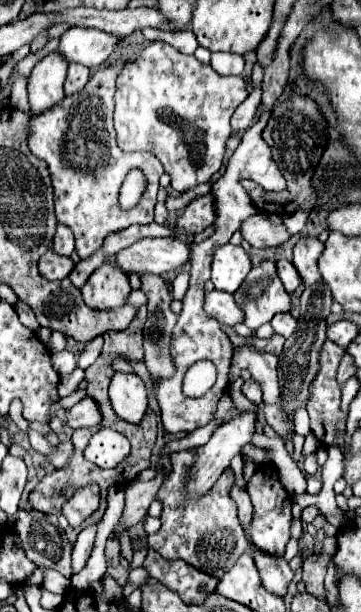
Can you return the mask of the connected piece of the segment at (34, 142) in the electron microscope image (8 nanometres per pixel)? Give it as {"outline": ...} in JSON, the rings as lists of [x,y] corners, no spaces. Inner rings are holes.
{"outline":[[[117,62],[101,72],[95,72],[83,90],[65,96],[59,104],[41,114],[31,114],[29,120],[29,148],[49,166],[57,220],[73,230],[75,252],[81,260],[95,254],[109,234],[131,224],[151,224],[155,218],[153,210],[157,204],[159,176],[163,174],[161,162],[147,152],[125,154],[115,142],[113,94],[115,78],[123,66],[123,62]],[[131,168],[141,172],[145,170],[147,190],[135,208],[121,210],[117,200],[119,188]]]}

